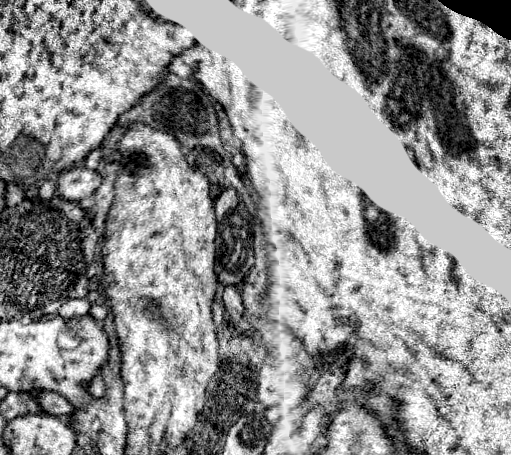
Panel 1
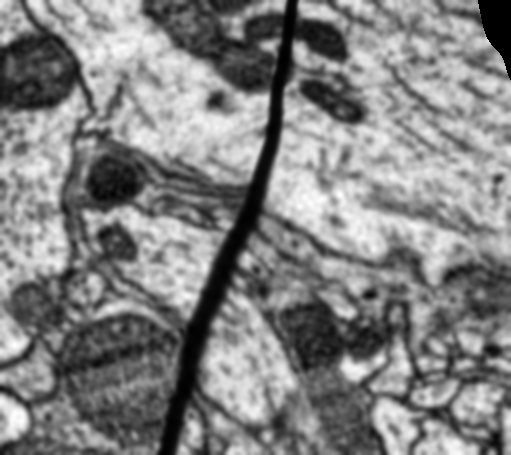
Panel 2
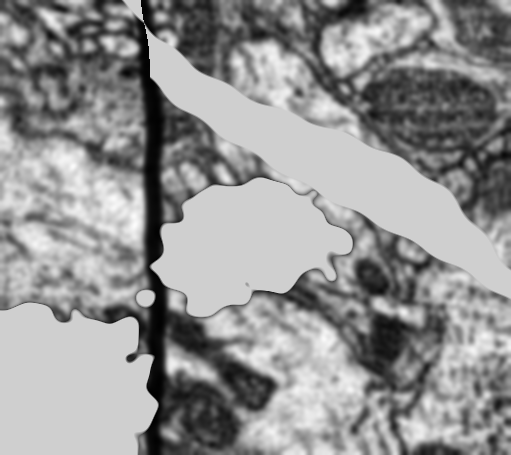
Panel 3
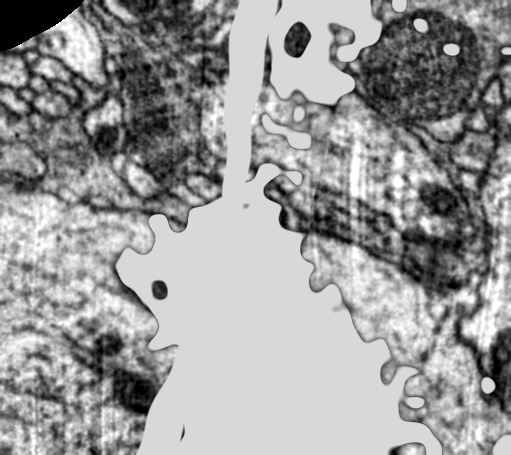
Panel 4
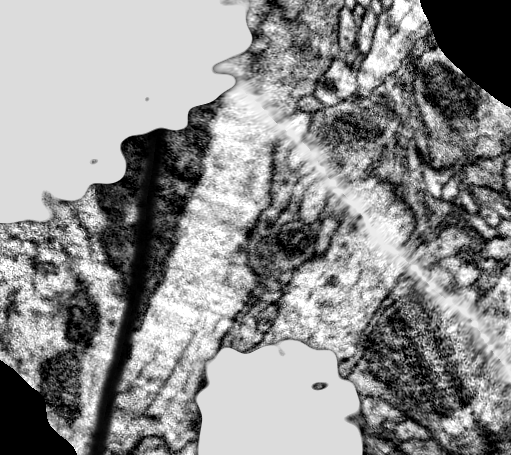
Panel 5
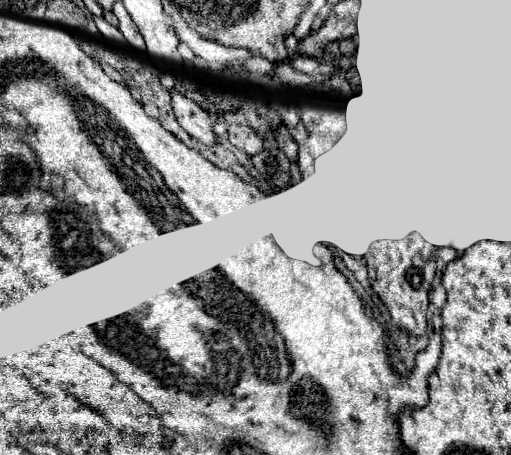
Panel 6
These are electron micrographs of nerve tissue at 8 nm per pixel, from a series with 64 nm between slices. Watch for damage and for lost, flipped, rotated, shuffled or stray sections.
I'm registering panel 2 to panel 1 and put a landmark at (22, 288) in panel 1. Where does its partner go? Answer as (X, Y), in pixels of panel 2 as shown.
(151, 417)

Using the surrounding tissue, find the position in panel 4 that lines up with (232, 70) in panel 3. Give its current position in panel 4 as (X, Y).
(186, 113)

